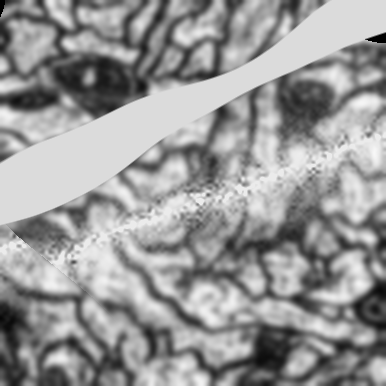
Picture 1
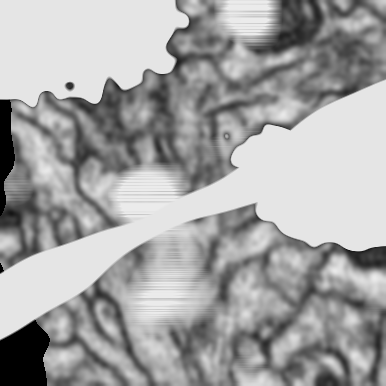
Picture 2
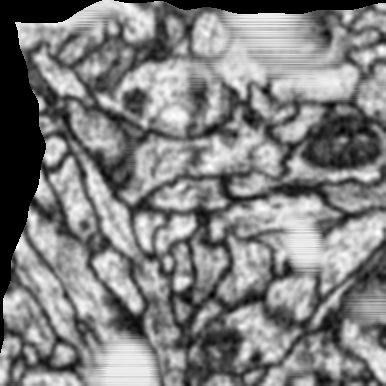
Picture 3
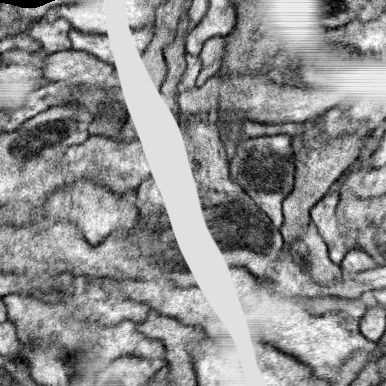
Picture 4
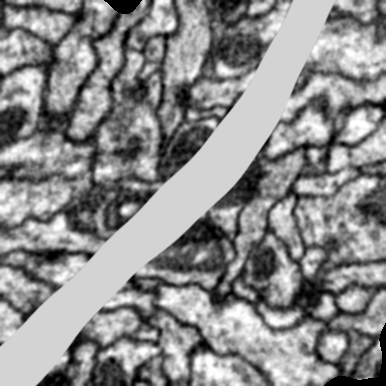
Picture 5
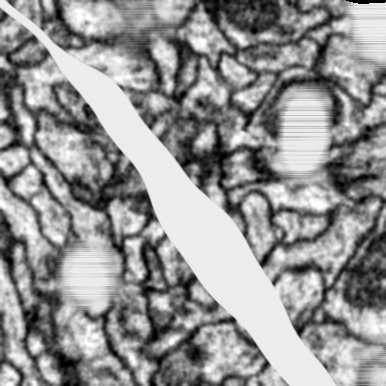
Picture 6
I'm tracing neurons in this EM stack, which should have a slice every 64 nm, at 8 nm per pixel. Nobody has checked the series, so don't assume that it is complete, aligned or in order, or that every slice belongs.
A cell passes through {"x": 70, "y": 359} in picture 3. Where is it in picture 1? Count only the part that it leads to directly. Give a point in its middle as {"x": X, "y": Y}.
{"x": 385, "y": 377}

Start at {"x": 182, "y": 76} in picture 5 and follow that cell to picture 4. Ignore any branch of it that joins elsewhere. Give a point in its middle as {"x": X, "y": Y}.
{"x": 249, "y": 44}

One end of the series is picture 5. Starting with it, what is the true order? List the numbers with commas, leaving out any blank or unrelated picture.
5, 4, 1, 2, 6, 3

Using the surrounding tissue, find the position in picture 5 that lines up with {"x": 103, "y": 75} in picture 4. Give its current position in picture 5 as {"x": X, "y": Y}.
{"x": 43, "y": 54}

